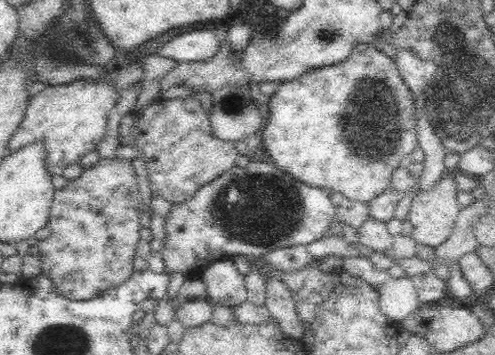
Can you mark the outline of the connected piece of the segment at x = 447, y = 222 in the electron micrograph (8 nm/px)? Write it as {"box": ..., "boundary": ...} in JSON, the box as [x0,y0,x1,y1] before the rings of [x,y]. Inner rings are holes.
{"box":[406,172,460,248],"boundary":[[[450,172],[437,182],[437,185],[419,192],[411,200],[406,219],[411,228],[409,235],[416,244],[433,248],[449,239],[451,233],[455,230],[456,219],[460,210],[460,205],[455,195],[456,189],[456,181],[452,172]]]}

